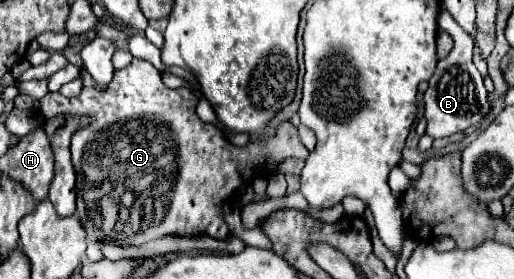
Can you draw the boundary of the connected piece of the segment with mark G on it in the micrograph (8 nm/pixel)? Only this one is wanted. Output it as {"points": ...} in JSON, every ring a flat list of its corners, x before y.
{"points":[[132,59,126,69,116,71,112,85,104,93,92,89,92,77,88,77,86,69,82,69,82,77,84,89,78,97,68,99,60,93,48,93,40,99,40,112,46,119,57,114,92,117,88,125,82,125,72,135,72,163,76,169,78,217,86,233,96,241,124,247,142,245,166,235,210,235,214,239,226,239,228,225,220,213,220,203,232,201,242,186,252,182,256,173,266,173,264,157,270,157,272,163,282,163,288,157,306,159,310,155,290,121,278,127,276,137,250,141,246,147,232,145,216,125,200,121,196,115,198,97,188,87,166,87,160,71,144,59]]}

